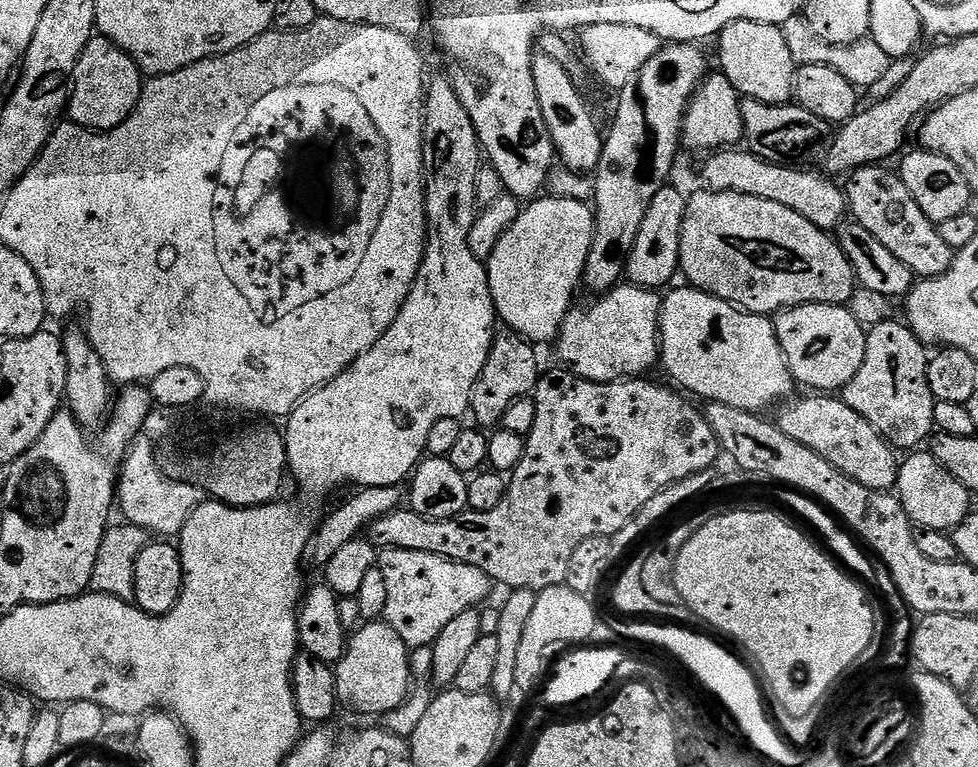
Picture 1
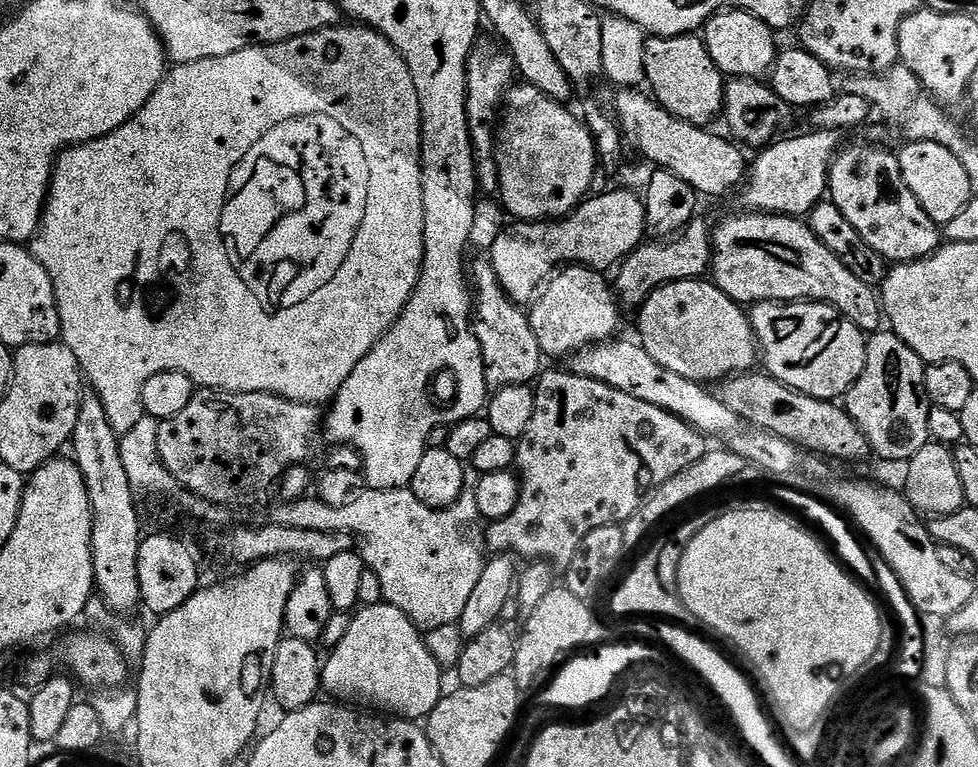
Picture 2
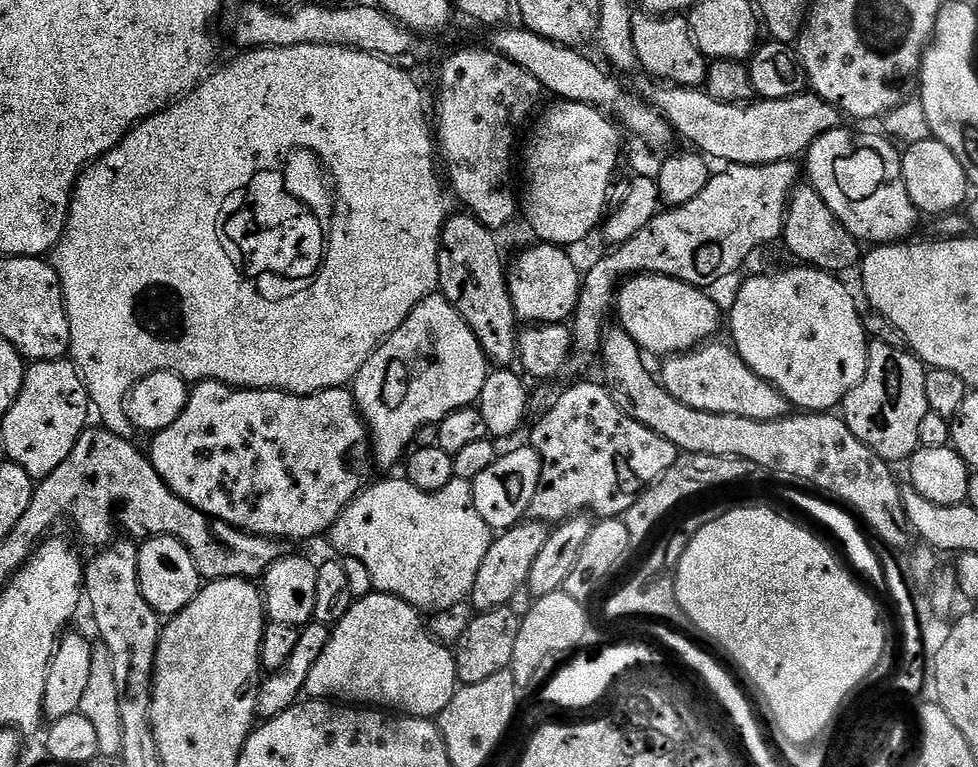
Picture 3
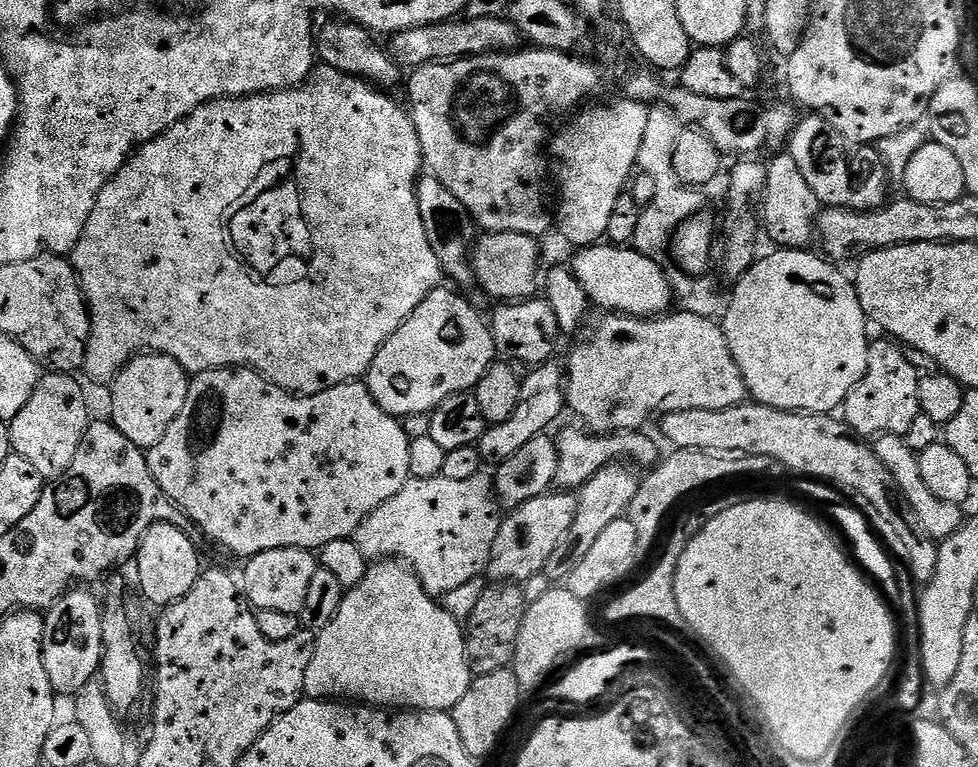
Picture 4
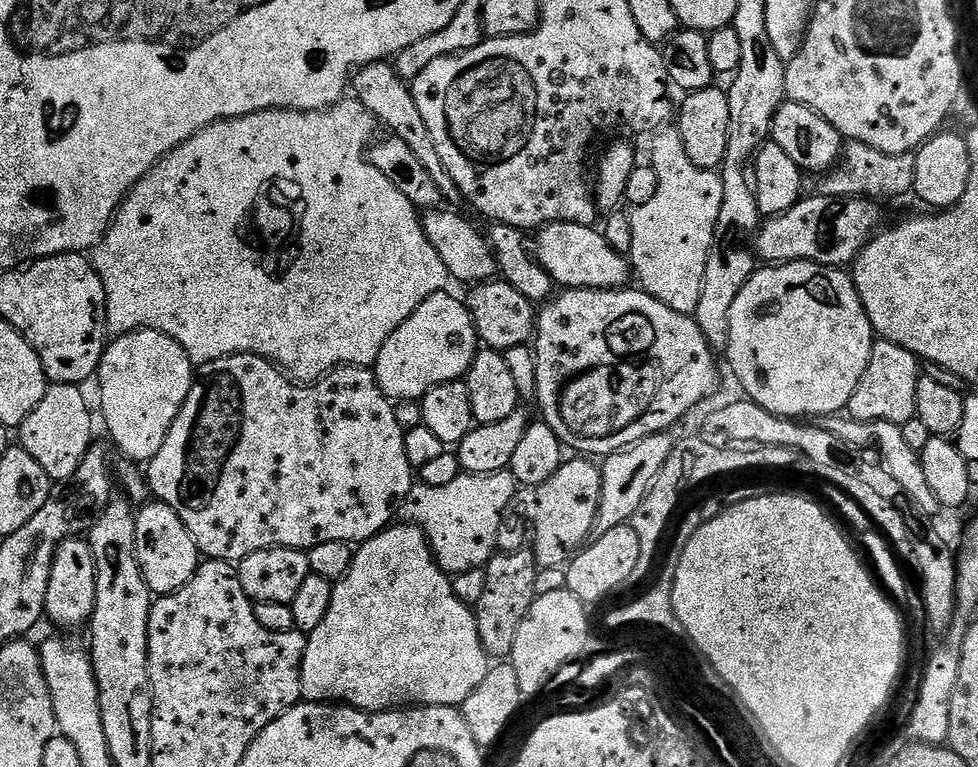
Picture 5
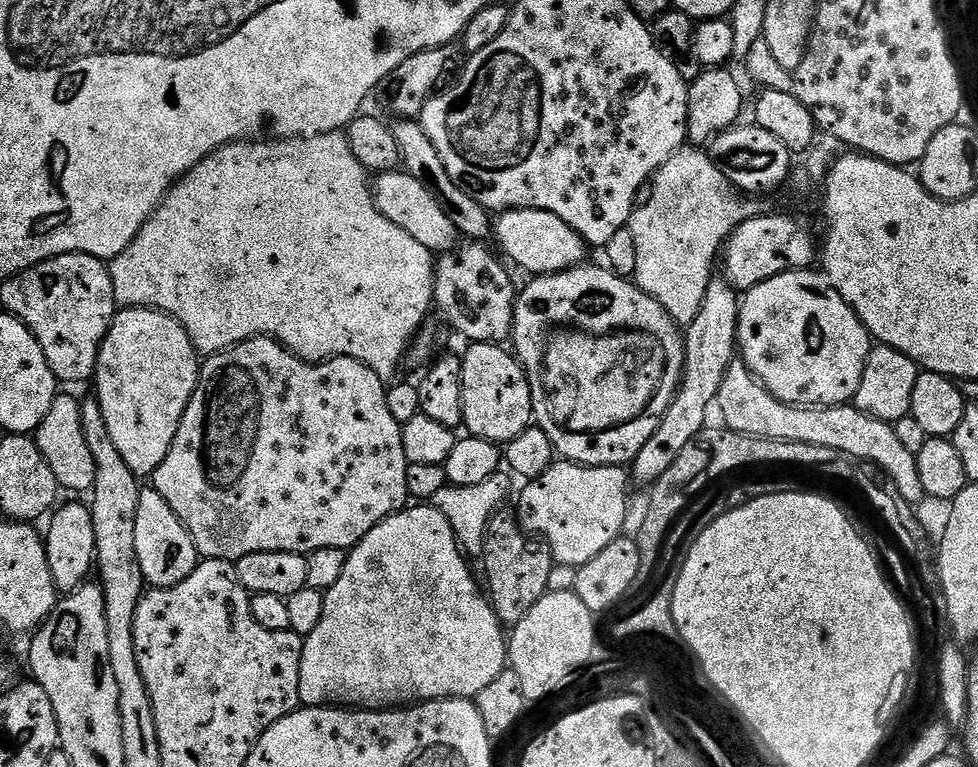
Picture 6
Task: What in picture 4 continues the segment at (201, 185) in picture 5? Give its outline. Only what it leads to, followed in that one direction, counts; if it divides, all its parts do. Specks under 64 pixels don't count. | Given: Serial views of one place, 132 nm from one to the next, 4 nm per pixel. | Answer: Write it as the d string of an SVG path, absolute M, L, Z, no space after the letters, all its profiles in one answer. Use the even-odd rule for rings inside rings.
M320 66L295 88L210 100L186 118L174 122L170 130L140 145L122 170L102 186L102 194L98 194L98 202L94 202L94 210L90 210L86 230L70 254L92 320L83 375L111 382L133 356L157 352L174 358L189 374L233 366L252 368L272 384L302 396L313 396L327 388L367 377L368 368L386 338L390 338L445 279L438 258L434 258L434 250L430 250L426 226L422 226L422 214L418 210L416 181L424 168L418 130L409 109L388 96L391 95L387 91L357 76Z

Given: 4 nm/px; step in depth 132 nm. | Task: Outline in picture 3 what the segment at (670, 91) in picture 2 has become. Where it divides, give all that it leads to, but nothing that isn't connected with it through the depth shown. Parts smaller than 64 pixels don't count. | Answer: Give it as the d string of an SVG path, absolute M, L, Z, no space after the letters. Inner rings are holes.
M643 10L632 17L632 37L637 65L645 68L656 82L667 82L672 86L694 88L703 85L708 77L709 61L701 54L687 19L680 14L653 14Z

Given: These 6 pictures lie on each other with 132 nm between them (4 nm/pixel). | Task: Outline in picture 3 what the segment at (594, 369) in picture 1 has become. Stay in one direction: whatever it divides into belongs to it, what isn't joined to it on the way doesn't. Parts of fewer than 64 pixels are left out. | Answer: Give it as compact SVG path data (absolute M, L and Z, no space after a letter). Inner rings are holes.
M543 242L533 245L533 248L526 249L513 264L511 261L508 272L508 289L514 302L517 321L528 326L565 323L580 302L582 274L561 245Z

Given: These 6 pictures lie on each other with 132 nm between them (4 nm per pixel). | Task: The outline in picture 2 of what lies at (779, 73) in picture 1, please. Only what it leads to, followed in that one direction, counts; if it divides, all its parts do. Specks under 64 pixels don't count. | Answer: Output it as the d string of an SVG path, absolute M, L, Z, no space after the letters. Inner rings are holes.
M725 10L711 16L702 29L702 39L710 58L728 78L764 78L772 71L777 58L778 47L773 29L754 14L739 10Z

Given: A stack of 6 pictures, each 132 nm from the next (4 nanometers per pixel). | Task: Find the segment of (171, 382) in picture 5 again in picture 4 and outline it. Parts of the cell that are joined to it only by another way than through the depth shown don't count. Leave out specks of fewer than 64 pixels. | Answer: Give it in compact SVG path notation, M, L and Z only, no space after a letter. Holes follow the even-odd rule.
M157 352L133 356L131 362L111 381L110 423L119 432L126 434L126 438L130 438L134 446L145 450L152 448L158 442L162 442L162 434L170 430L170 422L174 422L174 418L178 418L182 411L189 383L189 373L185 372L182 366L178 366L174 358Z

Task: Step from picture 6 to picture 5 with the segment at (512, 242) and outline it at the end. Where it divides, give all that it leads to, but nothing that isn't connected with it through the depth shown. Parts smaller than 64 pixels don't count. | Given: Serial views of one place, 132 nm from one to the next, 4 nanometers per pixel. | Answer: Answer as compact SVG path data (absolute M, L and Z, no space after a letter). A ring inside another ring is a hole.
M545 224L535 233L534 247L540 265L561 289L622 288L629 283L630 264L625 253L614 250L614 246L606 242L603 231L595 227L587 224Z

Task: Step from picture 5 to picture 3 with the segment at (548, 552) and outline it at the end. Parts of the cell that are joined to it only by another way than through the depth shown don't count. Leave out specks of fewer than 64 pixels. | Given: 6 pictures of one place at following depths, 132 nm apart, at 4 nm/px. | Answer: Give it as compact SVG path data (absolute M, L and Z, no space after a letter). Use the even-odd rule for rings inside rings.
M521 522L493 539L490 550L486 550L486 558L482 558L482 566L478 566L478 578L474 578L470 604L476 612L505 607L518 589L527 585L530 566L534 566L534 558L538 558L542 546L546 546L548 534L549 529L539 522Z

